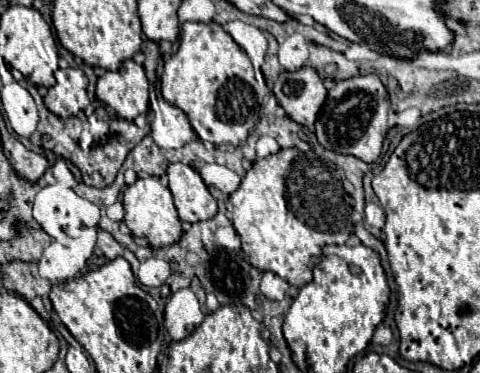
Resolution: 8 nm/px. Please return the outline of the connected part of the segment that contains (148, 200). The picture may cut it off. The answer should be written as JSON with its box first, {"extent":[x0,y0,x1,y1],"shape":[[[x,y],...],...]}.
{"extent":[123,177,181,247],"shape":[[[145,177],[137,179],[133,185],[129,185],[123,193],[123,207],[125,207],[125,225],[129,227],[131,235],[145,237],[151,247],[167,247],[179,241],[181,237],[181,221],[177,217],[177,209],[173,205],[171,191],[161,185],[157,177]]]}

